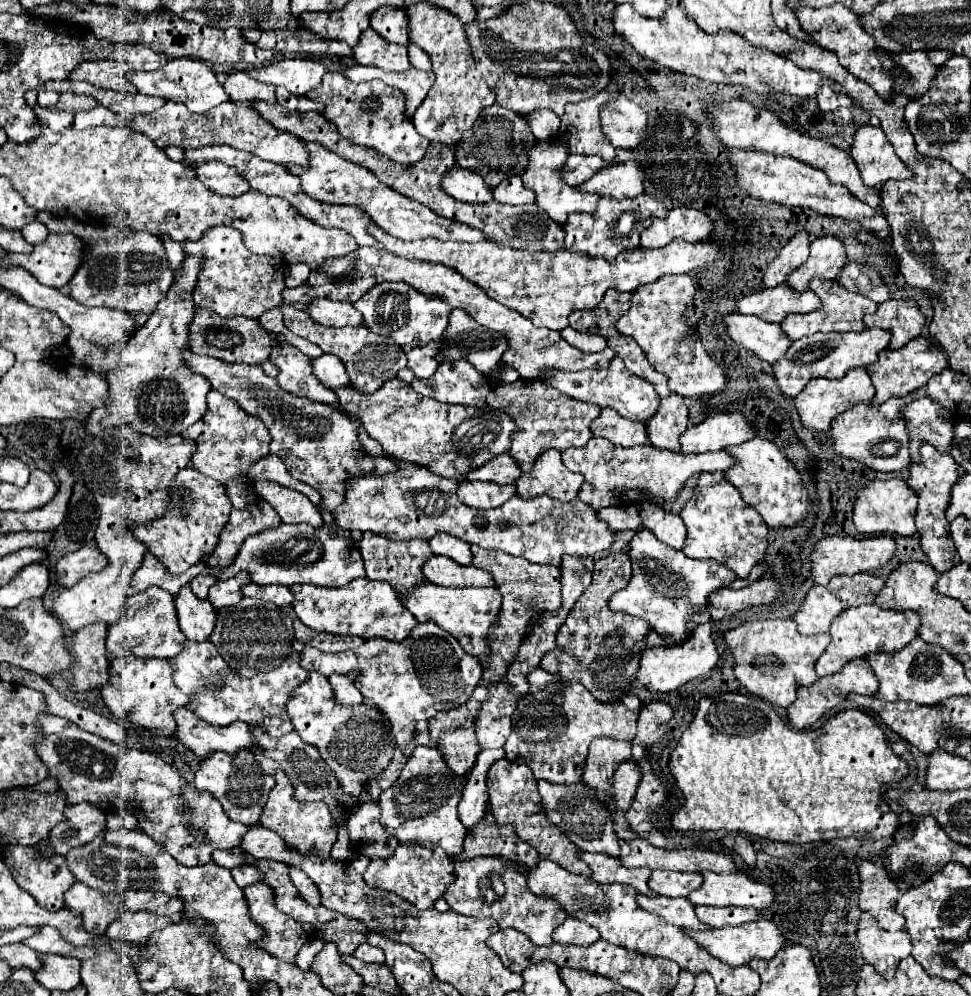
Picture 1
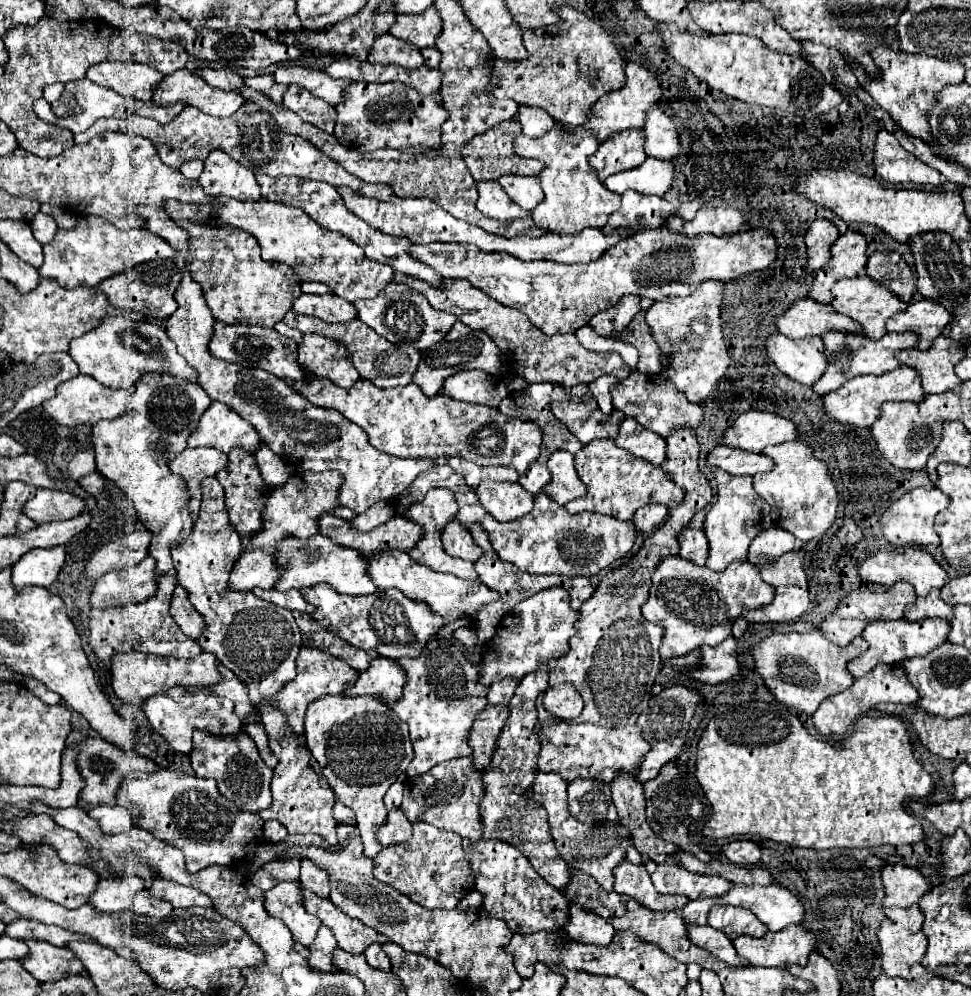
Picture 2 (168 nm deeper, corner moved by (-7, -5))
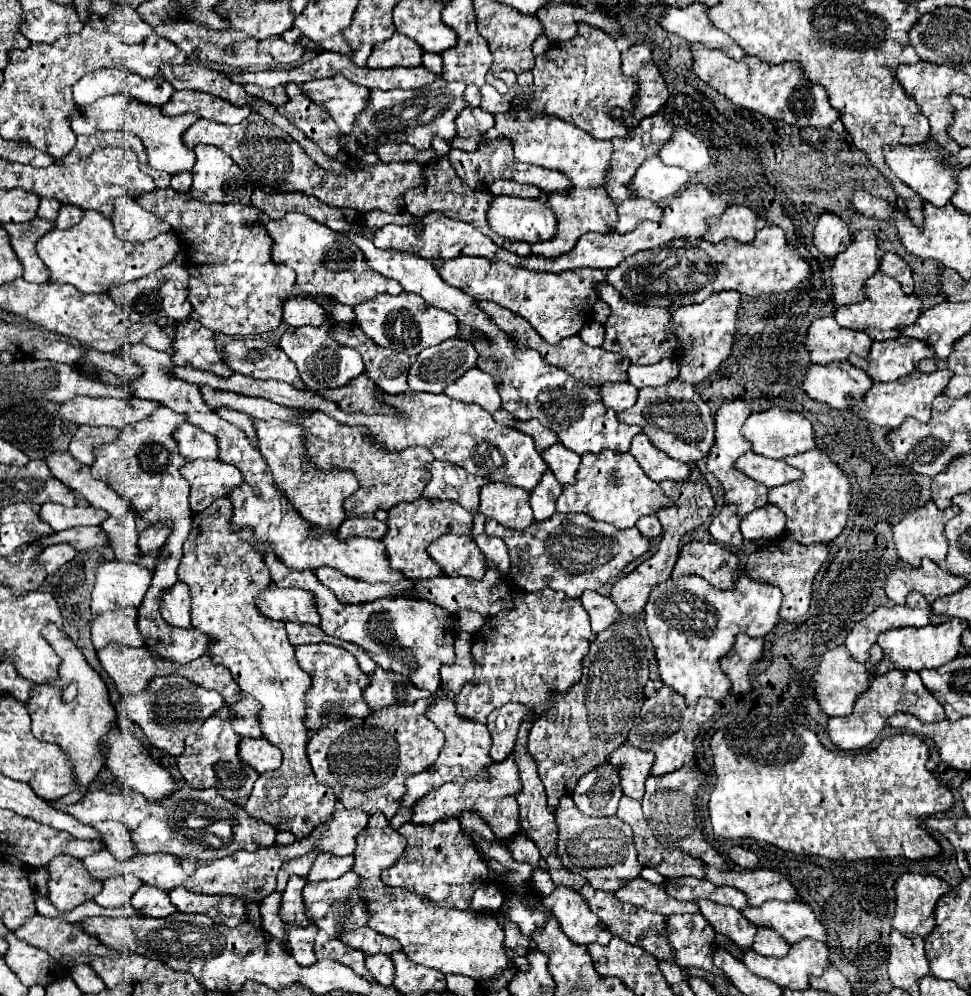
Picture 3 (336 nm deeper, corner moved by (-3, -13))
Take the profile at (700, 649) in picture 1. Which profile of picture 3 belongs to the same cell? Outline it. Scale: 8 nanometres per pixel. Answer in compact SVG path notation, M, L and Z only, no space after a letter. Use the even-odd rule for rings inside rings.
M746 634L736 636L736 644L732 652L722 660L722 670L732 682L732 690L736 694L746 694L752 690L750 682L750 668L758 660L762 660L762 648L764 648L764 638L750 638Z

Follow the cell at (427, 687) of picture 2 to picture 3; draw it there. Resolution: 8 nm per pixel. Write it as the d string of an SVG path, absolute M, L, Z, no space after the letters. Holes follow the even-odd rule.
M438 688L436 696L440 700L430 706L428 718L446 734L446 744L438 756L438 760L424 772L414 774L410 780L406 780L406 796L402 798L402 804L414 804L414 800L420 800L426 792L438 788L440 784L446 784L458 776L474 776L474 778L486 778L486 766L494 764L490 758L490 732L484 724L476 724L470 720L464 720L454 710L454 700L446 698L442 688Z

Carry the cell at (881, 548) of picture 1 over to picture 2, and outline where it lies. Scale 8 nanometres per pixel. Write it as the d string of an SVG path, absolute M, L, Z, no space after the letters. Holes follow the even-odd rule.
M906 548L906 550L878 550L868 554L862 562L856 564L856 570L864 582L876 582L884 586L892 586L894 582L902 580L916 588L918 596L926 596L930 588L942 588L948 582L948 574L942 566L924 550L920 548Z

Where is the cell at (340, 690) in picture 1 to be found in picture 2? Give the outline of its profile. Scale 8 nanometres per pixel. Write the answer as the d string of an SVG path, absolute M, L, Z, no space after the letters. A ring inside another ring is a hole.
M376 658L370 668L362 670L358 680L346 688L348 696L378 696L386 704L394 704L402 696L406 674L390 658Z

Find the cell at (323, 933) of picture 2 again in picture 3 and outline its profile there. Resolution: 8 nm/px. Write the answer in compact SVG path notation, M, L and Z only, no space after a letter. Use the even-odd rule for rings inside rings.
M310 922L308 926L298 924L284 924L284 940L290 948L290 954L294 960L302 966L310 966L316 962L314 956L314 936L316 936L316 924Z

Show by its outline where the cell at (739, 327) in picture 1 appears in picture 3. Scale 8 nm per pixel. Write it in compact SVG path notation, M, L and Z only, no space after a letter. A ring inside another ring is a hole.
M850 362L828 366L812 364L806 368L804 378L804 390L812 400L824 402L838 410L852 410L852 400L862 400L862 394L866 394L872 384L870 376Z

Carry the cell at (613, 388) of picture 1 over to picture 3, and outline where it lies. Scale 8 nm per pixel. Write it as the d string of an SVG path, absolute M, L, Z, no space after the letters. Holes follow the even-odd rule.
M674 380L660 388L642 388L638 402L626 412L618 414L618 420L624 424L638 424L644 428L644 434L670 458L680 462L698 462L708 456L714 446L714 426L708 404L700 398L692 384Z

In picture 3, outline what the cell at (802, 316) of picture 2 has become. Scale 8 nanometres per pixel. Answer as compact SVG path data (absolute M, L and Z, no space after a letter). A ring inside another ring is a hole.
M820 318L810 326L806 346L812 362L826 366L830 362L846 362L850 354L868 356L872 340L866 332L842 328L834 318Z

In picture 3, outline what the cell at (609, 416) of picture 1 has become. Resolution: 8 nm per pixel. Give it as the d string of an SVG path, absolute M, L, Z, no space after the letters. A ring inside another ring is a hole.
M638 434L632 440L632 448L630 448L632 456L638 460L638 464L642 466L642 470L654 480L654 482L662 482L662 480L688 480L692 470L688 464L678 462L668 458L662 450L658 450L646 434Z

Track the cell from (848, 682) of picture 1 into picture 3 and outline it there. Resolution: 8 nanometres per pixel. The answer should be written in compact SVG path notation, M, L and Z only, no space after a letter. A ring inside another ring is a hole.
M894 670L884 676L876 676L870 682L870 690L866 690L854 706L854 714L846 718L830 718L828 720L828 734L832 742L842 750L862 750L870 742L876 740L876 736L886 728L888 718L896 712L906 712L916 716L922 722L942 722L946 720L942 704L934 700L934 696L928 692L928 688L922 684L920 676L916 672L902 672Z

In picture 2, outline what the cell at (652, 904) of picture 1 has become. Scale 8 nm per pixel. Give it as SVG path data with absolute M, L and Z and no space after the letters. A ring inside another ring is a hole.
M686 924L686 932L690 936L690 942L694 942L696 946L708 950L710 954L714 954L716 958L724 960L726 964L732 964L732 966L744 966L748 964L746 960L740 960L734 946L732 946L732 940L724 934L724 932L718 932L716 928L710 928L708 924L700 926L700 924Z

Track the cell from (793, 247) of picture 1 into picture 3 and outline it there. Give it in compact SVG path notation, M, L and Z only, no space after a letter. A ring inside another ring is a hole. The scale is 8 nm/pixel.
M822 214L814 228L814 246L828 256L836 256L850 246L852 234L846 220L834 214Z

